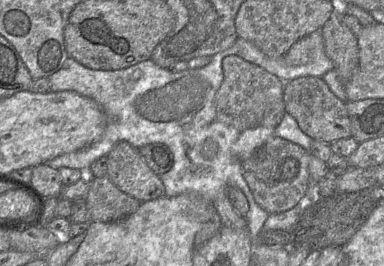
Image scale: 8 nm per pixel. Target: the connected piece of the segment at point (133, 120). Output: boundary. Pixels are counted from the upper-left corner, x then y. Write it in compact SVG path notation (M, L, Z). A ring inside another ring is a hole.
M322 29L312 32L311 38L311 59L299 66L286 64L283 57L270 58L253 43L241 38L232 47L212 56L207 65L182 71L161 68L151 58L124 69L94 70L68 57L62 68L49 77L50 90L70 90L91 98L102 108L106 116L106 127L103 135L93 143L60 155L46 164L57 170L68 167L86 172L94 161L107 156L120 141L126 141L135 148L151 143L165 144L174 158L172 168L159 176L165 187L165 195L175 197L192 193L213 204L219 192L226 192L231 186L237 187L249 202L245 220L247 230L255 240L269 214L255 201L242 175L242 162L232 152L232 146L240 132L233 126L218 121L216 117L215 96L223 81L222 62L225 57L236 55L285 83L300 77L323 77L326 72L334 69L334 63L325 52Z

